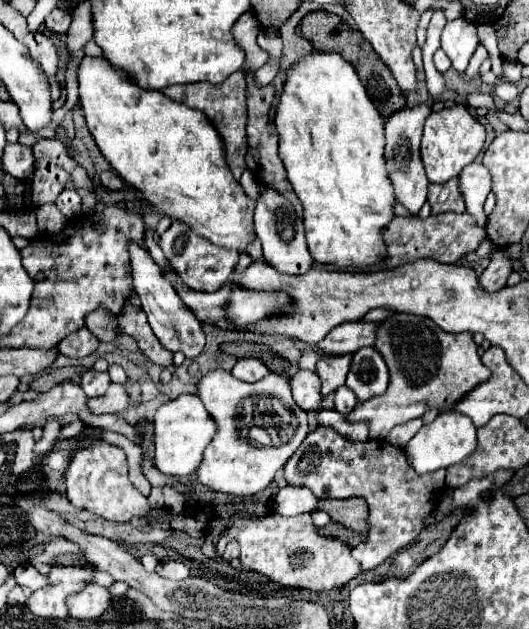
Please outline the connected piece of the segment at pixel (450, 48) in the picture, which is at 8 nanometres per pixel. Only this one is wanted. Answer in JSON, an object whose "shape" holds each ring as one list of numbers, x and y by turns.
{"shape":[[459,17,445,25,441,35,441,49,447,53,447,57,451,59,457,71,467,69,469,59,475,53,477,45,479,45,479,39,475,33,475,25,471,21]]}

